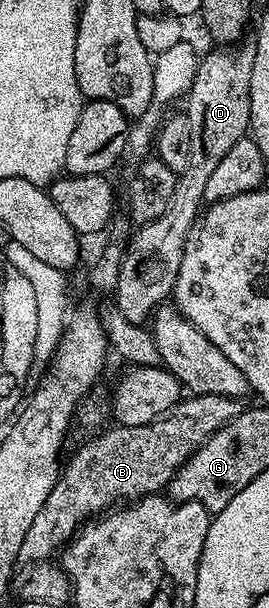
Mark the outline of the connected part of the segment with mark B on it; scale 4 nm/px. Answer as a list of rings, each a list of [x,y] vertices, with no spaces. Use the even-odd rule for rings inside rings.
[[[194,394],[182,397],[170,413],[151,424],[113,424],[110,430],[85,443],[69,463],[64,463],[51,496],[39,508],[39,516],[31,520],[31,528],[23,536],[23,548],[19,548],[20,561],[36,564],[52,559],[52,554],[54,557],[69,543],[84,523],[112,511],[118,504],[164,491],[181,465],[219,428],[239,417],[242,409],[240,398]]]

